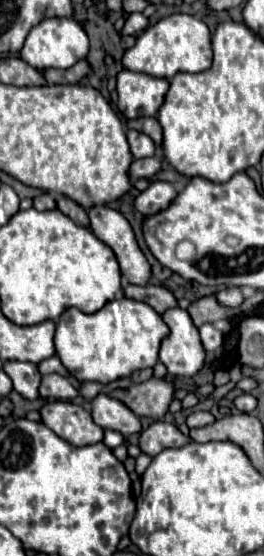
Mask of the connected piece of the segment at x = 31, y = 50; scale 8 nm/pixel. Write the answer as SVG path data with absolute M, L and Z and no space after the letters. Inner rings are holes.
M45 18L41 24L37 24L29 32L19 58L23 62L27 62L29 66L37 68L39 72L45 68L67 70L73 64L77 64L79 60L83 60L87 56L87 52L89 52L89 38L79 22L75 22L71 18Z

